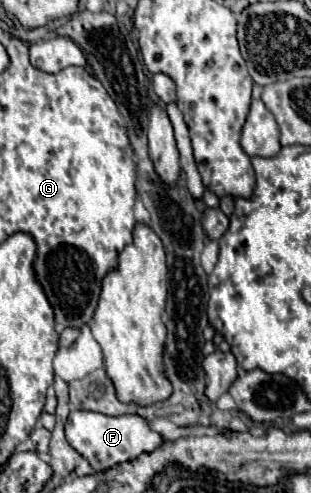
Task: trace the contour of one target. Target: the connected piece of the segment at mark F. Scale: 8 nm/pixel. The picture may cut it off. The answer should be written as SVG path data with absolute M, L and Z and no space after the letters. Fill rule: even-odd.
M71 411L65 423L65 435L73 449L77 449L93 469L109 469L121 461L135 459L143 451L151 451L161 445L159 433L151 431L149 423L137 415L123 417L107 417L103 413L93 411Z

